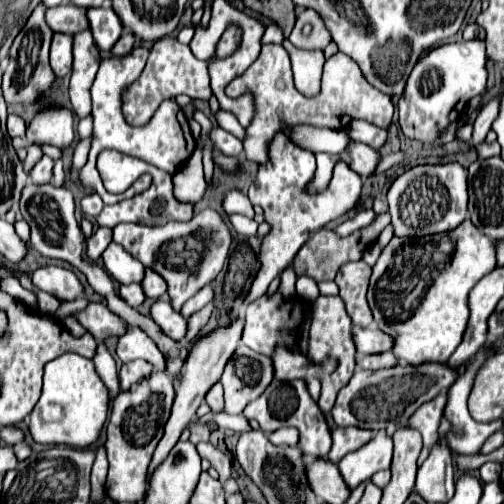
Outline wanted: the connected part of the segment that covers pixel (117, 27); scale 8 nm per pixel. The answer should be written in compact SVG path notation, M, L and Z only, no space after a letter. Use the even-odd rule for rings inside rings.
M108 7L88 9L88 23L90 23L90 31L94 35L96 45L102 51L110 51L114 41L118 41L122 33L122 23L116 17L116 13Z

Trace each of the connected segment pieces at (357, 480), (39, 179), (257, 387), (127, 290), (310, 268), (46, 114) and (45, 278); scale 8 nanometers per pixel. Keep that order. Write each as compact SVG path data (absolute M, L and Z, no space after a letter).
M386 431L376 433L372 441L368 441L358 451L348 453L340 463L340 475L344 477L346 487L352 491L366 479L370 479L380 469L390 469L392 461L392 437Z
M44 155L38 163L36 163L36 167L30 171L30 177L32 177L32 181L34 183L50 183L52 181L52 167L54 167L54 161L48 157L48 155Z
M240 345L220 377L220 383L224 385L224 413L240 415L250 401L264 393L272 379L270 357Z
M130 283L130 285L120 285L118 287L118 295L130 305L130 307L138 307L146 297L144 291L140 289L138 283Z
M378 213L378 215L376 215L376 227L374 227L374 225L364 227L364 229L352 233L352 235L346 237L346 239L338 239L330 229L320 229L320 231L316 231L316 233L304 243L304 247L298 251L298 255L296 255L294 261L292 261L292 267L294 267L296 275L298 275L298 277L300 277L300 275L308 275L308 277L312 277L312 279L318 281L318 283L320 283L320 281L334 281L338 269L340 269L344 263L362 259L362 253L376 241L376 237L380 235L380 231L382 231L388 223L390 223L390 221L388 221L388 213Z
M50 107L40 111L28 125L25 137L12 139L15 149L28 148L33 144L48 143L56 147L66 147L74 139L74 115L62 107Z
M56 265L38 267L32 273L32 281L36 287L54 295L58 301L74 301L82 297L82 285L78 277L72 271L56 267Z

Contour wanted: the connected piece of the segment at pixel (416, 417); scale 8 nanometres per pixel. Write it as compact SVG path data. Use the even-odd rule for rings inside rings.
M442 393L440 397L434 397L432 401L428 401L428 405L422 405L406 423L406 427L410 429L418 429L422 433L423 449L417 460L418 466L421 466L428 457L430 449L436 441L438 441L438 423L442 419L442 411L446 405L446 395Z

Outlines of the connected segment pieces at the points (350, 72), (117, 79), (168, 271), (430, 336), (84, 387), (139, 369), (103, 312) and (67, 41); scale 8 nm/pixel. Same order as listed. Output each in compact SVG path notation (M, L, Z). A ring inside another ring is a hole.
M264 45L258 59L246 69L246 73L236 77L226 87L228 97L242 97L246 93L250 93L254 99L254 119L246 127L242 143L246 159L256 163L266 161L268 141L276 135L276 129L286 131L288 125L298 125L298 123L308 123L328 129L346 129L354 119L364 119L386 129L392 123L392 115L396 111L392 99L380 93L378 89L372 89L372 85L368 85L368 81L360 73L360 67L344 53L336 53L326 60L320 93L314 97L304 97L294 87L290 55L282 45Z
M134 47L128 55L124 57L106 57L100 61L100 69L96 73L96 79L92 83L92 119L94 119L94 131L92 131L92 145L90 145L90 155L88 155L88 163L80 169L80 185L84 189L92 189L96 191L102 201L106 205L114 205L122 199L130 199L134 195L146 190L151 182L150 175L142 175L136 182L134 182L124 193L118 193L118 195L112 195L104 189L102 185L102 179L98 175L98 169L96 169L96 157L100 155L100 151L104 149L116 149L124 155L130 155L130 157L136 157L136 159L142 159L170 175L174 175L186 161L188 157L192 155L196 143L194 139L190 137L190 129L188 129L188 119L184 115L184 111L180 109L180 105L176 101L162 101L160 109L156 110L154 117L150 119L148 125L144 127L130 127L124 117L122 117L122 103L120 103L120 95L122 95L122 89L133 83L141 75L144 65L146 65L146 59L148 59L148 49L144 47Z
M204 209L184 223L168 223L162 227L146 227L136 223L118 223L112 227L112 241L124 245L128 253L140 257L144 267L156 269L168 283L168 297L172 309L180 313L182 305L194 297L206 283L210 283L222 269L232 235L226 221L214 209Z
M464 219L456 229L448 231L448 233L438 233L438 235L428 235L428 237L414 237L414 239L392 237L392 241L382 249L382 255L380 255L378 263L374 265L374 269L372 269L372 279L370 279L370 289L368 289L368 303L370 303L370 309L374 313L374 321L378 323L380 331L384 331L384 333L388 333L392 337L392 343L394 343L392 345L392 353L396 355L396 359L406 361L410 365L420 365L420 361L446 363L450 359L450 355L454 353L454 349L460 345L464 329L466 329L466 323L468 323L468 305L466 305L466 299L468 299L470 289L476 285L476 281L480 281L480 277L488 275L494 267L496 267L496 249L494 249L494 243L478 227L474 227L474 223L470 219Z
M64 353L44 367L42 397L28 419L36 443L90 447L98 441L108 419L108 389L98 377L94 363L76 353Z
M136 359L130 363L124 363L118 371L120 375L120 385L124 391L128 391L136 381L142 381L144 377L148 377L148 373L152 373L152 365L144 359Z
M88 303L82 311L76 311L72 315L88 333L94 335L98 343L110 335L120 337L120 333L124 333L126 329L126 323L102 303Z
M56 33L50 45L50 67L56 77L64 77L72 71L72 35Z

